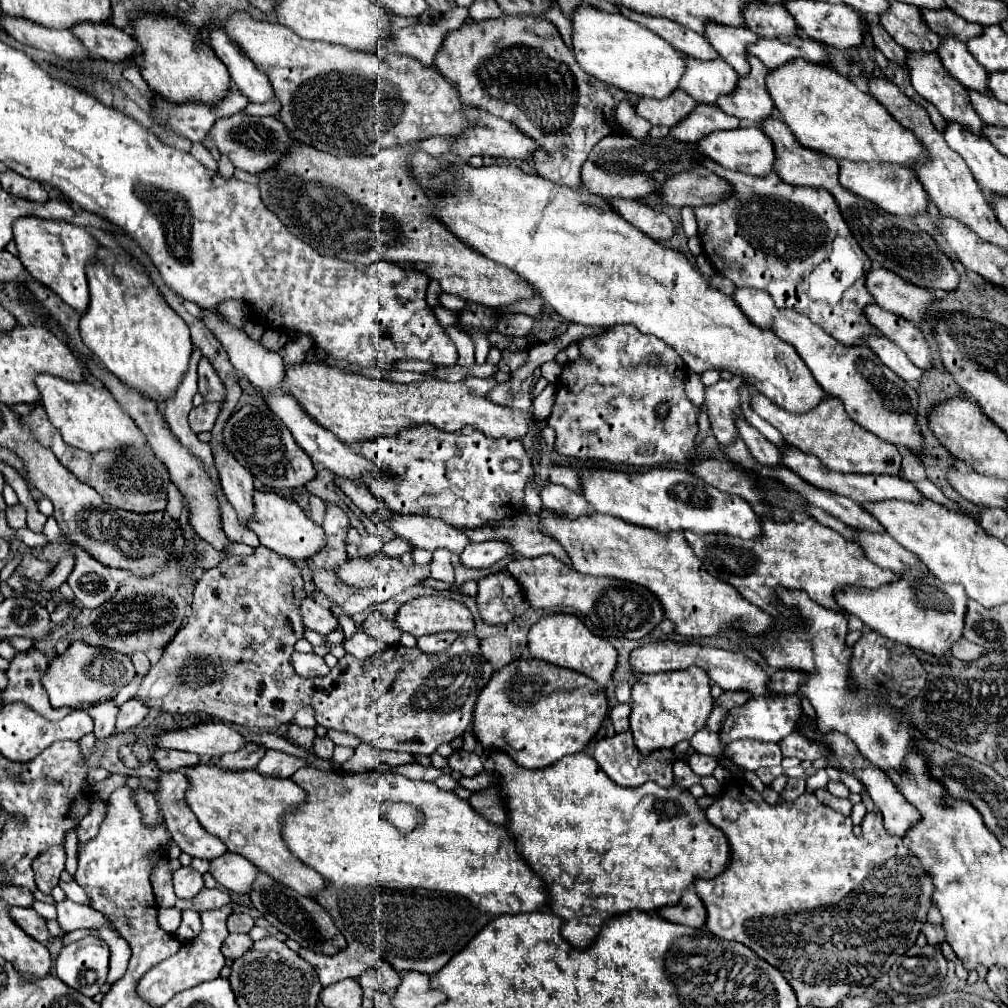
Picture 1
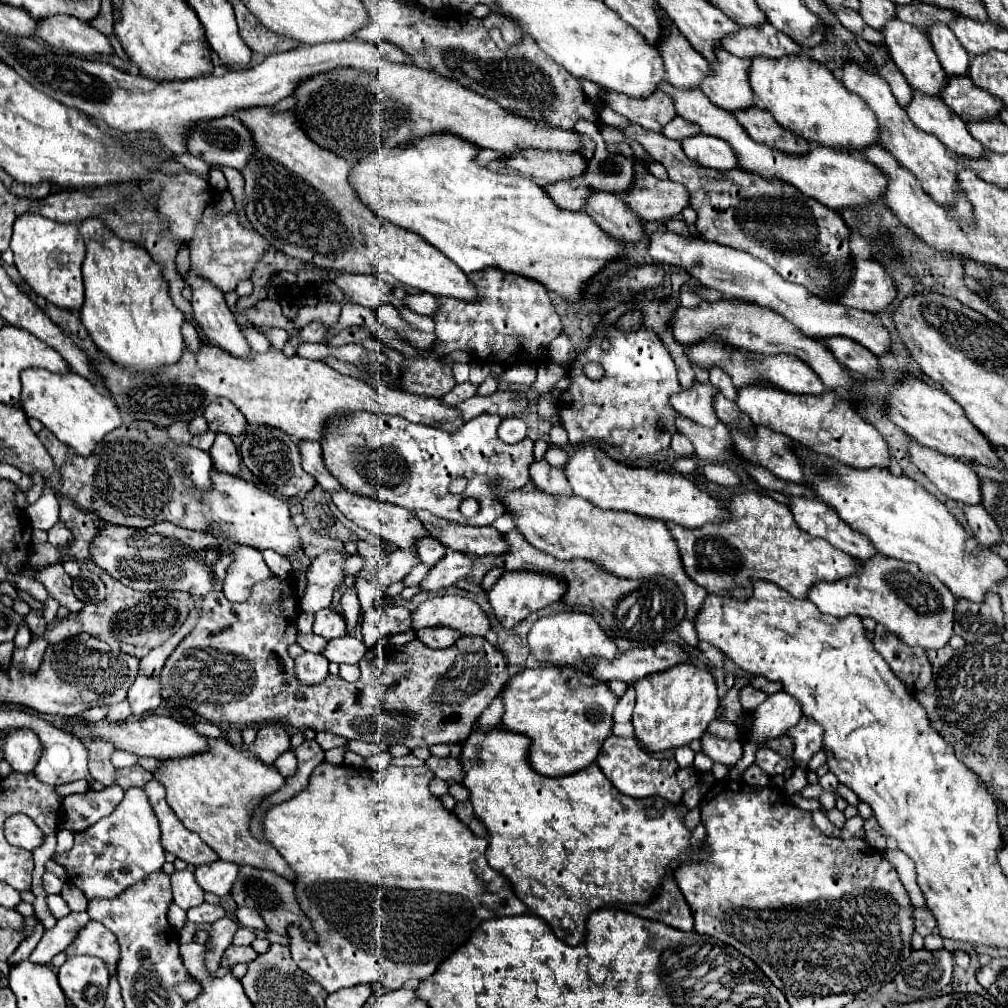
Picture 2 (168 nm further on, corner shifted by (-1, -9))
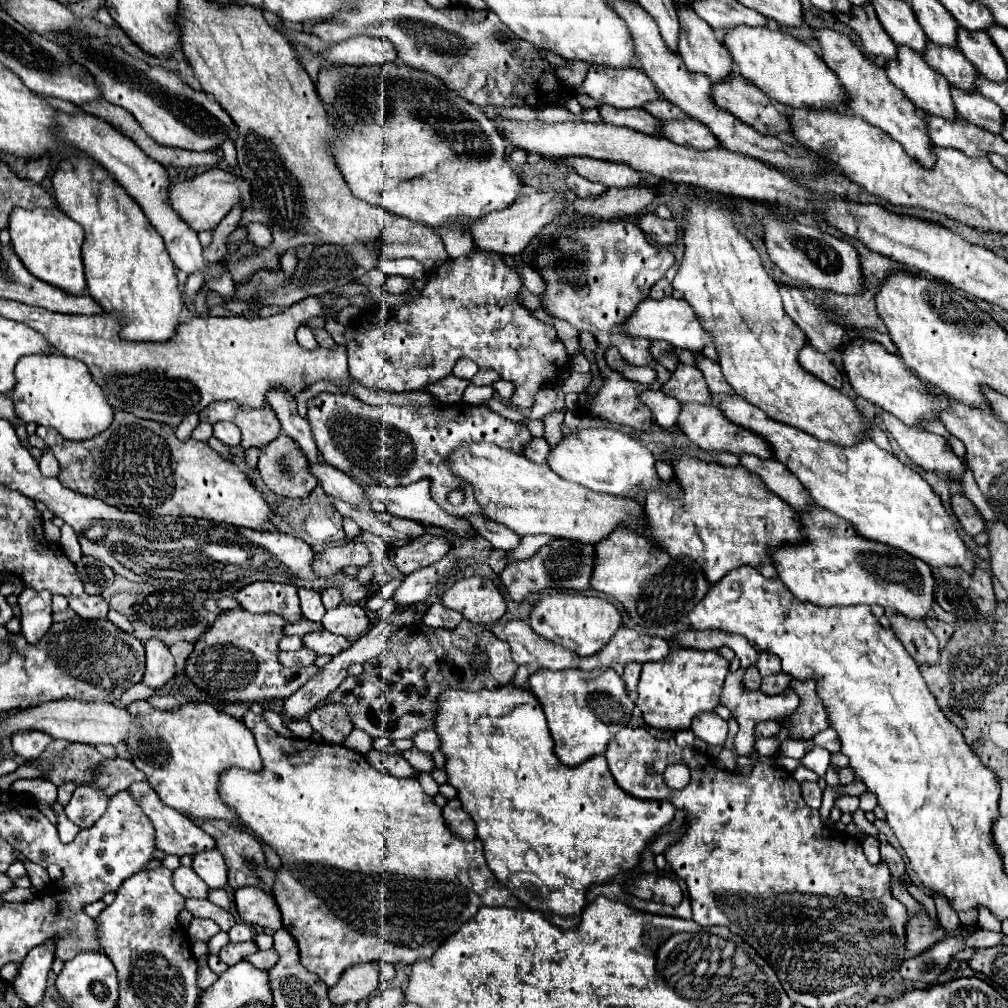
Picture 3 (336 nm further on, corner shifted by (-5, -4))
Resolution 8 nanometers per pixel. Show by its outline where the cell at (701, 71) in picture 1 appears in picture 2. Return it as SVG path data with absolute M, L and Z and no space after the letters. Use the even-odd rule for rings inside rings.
M668 26L666 36L660 42L658 50L662 52L666 66L666 80L678 90L700 88L702 80L712 74L710 62L700 56L676 28Z

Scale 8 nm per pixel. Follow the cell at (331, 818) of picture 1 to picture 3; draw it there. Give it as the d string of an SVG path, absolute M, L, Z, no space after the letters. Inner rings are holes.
M250 709L244 713L244 723L246 727L258 737L258 749L262 757L262 769L256 771L246 771L240 767L230 767L220 773L218 777L218 793L222 801L238 815L240 823L248 827L260 841L264 841L272 851L278 853L282 865L276 871L276 881L274 881L274 899L280 907L282 913L282 925L292 933L300 947L300 963L316 973L328 987L332 987L344 969L356 963L370 963L370 961L388 961L388 963L404 963L412 965L420 957L430 957L440 943L456 931L456 927L464 925L468 919L476 915L476 911L482 905L506 905L506 907L518 907L518 899L498 883L498 879L492 875L492 871L486 865L486 857L482 853L482 843L478 839L474 841L462 841L462 839L452 839L452 831L444 827L444 819L440 819L440 807L432 801L430 795L426 795L420 789L418 779L396 779L380 769L376 769L364 755L346 749L344 745L330 745L326 741L314 741L314 739L298 739L298 737L284 737L276 733L262 715L254 715Z

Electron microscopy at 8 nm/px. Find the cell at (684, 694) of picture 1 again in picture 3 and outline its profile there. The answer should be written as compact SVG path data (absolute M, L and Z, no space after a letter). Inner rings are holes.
M672 649L666 659L644 663L638 681L636 705L640 707L646 725L674 731L688 729L698 713L716 709L728 669L730 661L716 649Z

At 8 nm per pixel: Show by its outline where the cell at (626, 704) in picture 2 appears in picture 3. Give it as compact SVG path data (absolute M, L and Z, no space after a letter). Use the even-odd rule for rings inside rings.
M630 663L630 665L626 665L626 667L624 667L622 679L624 679L624 683L626 683L626 687L628 687L628 693L630 693L630 695L634 695L634 691L636 691L638 677L640 677L640 669L642 669L642 665L638 665L638 663Z

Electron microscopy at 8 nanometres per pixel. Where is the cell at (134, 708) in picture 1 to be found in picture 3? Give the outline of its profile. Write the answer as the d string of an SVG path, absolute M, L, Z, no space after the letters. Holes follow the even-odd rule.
M152 637L144 643L144 647L146 647L144 683L154 689L160 689L174 675L174 657L160 639Z

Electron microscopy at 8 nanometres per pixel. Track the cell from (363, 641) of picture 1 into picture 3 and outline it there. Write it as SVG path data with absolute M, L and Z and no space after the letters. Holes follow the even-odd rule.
M326 629L322 631L314 631L314 633L306 633L302 637L302 645L310 651L314 651L316 655L338 655L340 651L344 651L346 647L350 647L352 643L340 635L334 635Z

